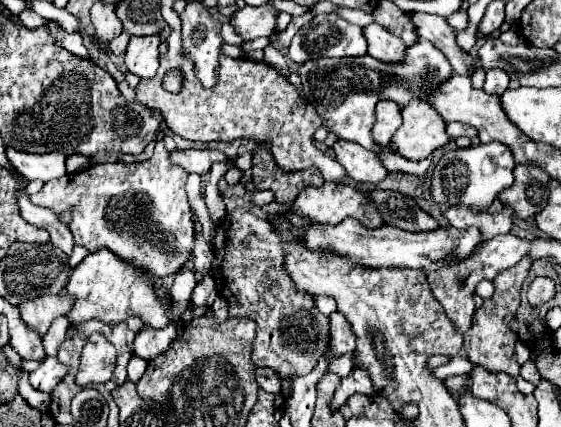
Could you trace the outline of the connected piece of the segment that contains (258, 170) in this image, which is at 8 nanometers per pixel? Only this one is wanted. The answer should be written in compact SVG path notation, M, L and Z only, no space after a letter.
M259 145L253 153L253 183L257 189L269 189L275 193L279 203L293 203L301 189L305 187L321 187L323 177L315 167L283 173L275 163L267 145Z

